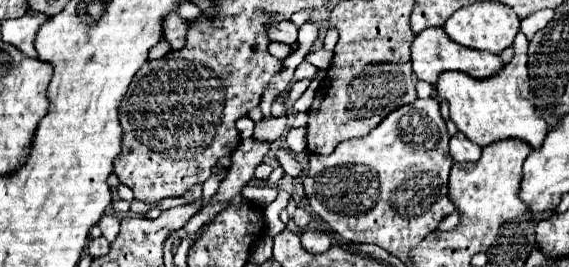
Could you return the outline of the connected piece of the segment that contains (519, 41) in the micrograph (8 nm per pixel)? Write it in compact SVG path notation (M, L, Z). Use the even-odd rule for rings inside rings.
M520 31L514 41L514 59L508 63L502 73L494 73L494 77L486 77L486 81L474 81L466 73L446 71L440 73L438 83L434 85L434 93L442 97L450 107L450 119L456 127L480 147L486 147L494 141L518 137L526 141L530 147L540 147L544 135L548 131L546 121L538 117L538 109L534 109L530 85L528 85L528 39Z

